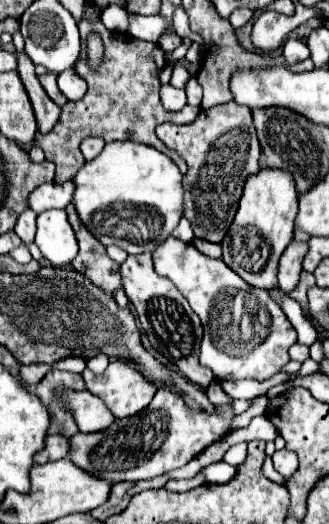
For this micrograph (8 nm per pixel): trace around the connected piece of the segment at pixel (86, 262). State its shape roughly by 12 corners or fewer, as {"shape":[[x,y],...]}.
{"shape":[[71,203],[65,211],[79,241],[71,267],[113,297],[119,263],[83,227]]}

